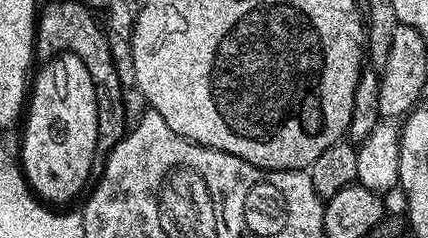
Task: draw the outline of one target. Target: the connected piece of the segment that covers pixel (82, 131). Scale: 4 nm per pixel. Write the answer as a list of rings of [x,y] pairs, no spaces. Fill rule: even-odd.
[[[57,53],[43,66],[46,67],[39,72],[38,83],[35,86],[33,83],[28,94],[20,165],[31,191],[39,199],[55,204],[76,197],[82,189],[87,189],[91,181],[90,169],[98,135],[96,98],[92,76],[81,58],[74,54]]]

